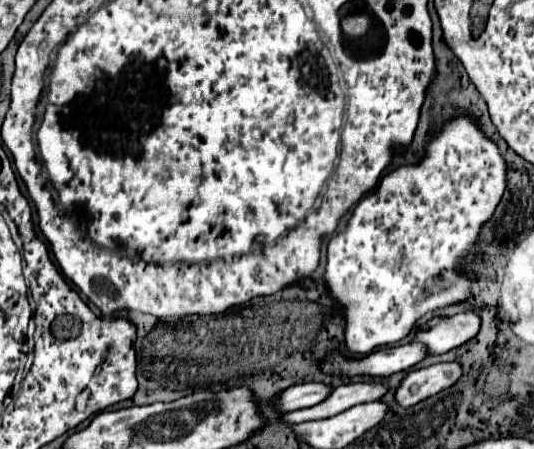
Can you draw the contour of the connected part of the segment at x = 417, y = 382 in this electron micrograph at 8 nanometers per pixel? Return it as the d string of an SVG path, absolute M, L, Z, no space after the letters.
M438 363L430 365L418 371L408 373L408 377L402 381L400 389L396 391L396 403L402 407L412 407L448 387L452 387L462 375L462 367L452 363Z

